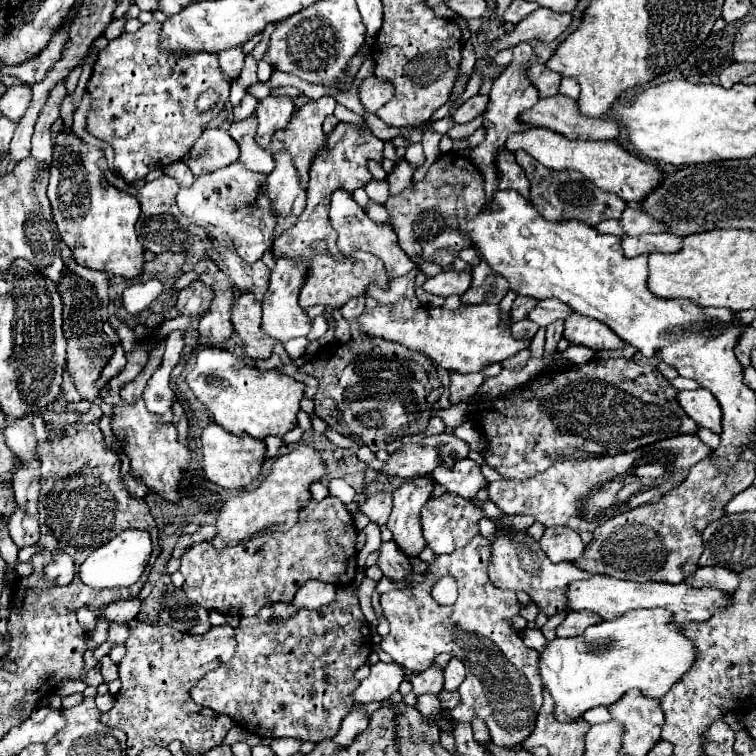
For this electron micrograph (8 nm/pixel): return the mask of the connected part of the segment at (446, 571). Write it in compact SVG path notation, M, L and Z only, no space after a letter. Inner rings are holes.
M476 535L476 539L472 539L460 551L454 551L450 555L438 555L430 565L430 571L426 573L424 583L418 583L410 591L394 589L394 591L384 593L380 597L380 603L390 623L390 633L386 639L382 639L380 645L396 663L416 673L428 669L432 661L436 659L436 655L440 653L452 653L454 657L462 659L462 663L466 665L466 678L458 688L462 701L458 707L450 711L450 717L454 721L466 721L466 723L472 721L474 717L480 717L490 729L492 743L498 747L510 749L510 747L522 745L530 737L532 729L536 727L536 715L542 705L542 681L540 681L540 671L538 671L540 655L538 651L526 647L520 635L510 627L510 619L518 615L520 603L514 591L504 591L490 583L488 573L486 573L486 559L490 559L490 555L492 555L490 541L482 535ZM444 575L454 577L458 583L458 599L452 607L438 605L430 595L436 581Z

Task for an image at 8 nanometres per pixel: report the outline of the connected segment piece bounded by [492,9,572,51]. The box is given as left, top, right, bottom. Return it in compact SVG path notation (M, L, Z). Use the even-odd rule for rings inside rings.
M538 9L532 15L528 15L524 21L520 21L512 33L506 33L504 37L500 37L492 47L496 51L502 51L506 47L514 47L514 45L518 45L522 41L530 41L530 39L540 39L540 41L550 43L558 35L562 35L570 27L570 23L572 23L570 13Z

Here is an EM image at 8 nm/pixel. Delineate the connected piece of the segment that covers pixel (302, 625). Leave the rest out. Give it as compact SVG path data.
M340 587L334 603L314 611L296 609L292 603L274 603L272 607L262 607L254 617L240 619L240 625L236 627L236 655L216 671L204 675L190 695L200 707L210 707L216 713L230 715L236 725L244 727L252 735L270 739L294 737L318 743L336 735L340 723L352 709L350 695L358 687L354 671L368 661L368 637L372 637L370 625L364 619L358 597L350 587Z

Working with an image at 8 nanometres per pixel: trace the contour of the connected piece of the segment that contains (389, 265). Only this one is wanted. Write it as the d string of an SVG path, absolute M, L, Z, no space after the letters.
M334 191L332 203L330 203L330 221L332 221L332 227L338 231L338 249L344 255L352 255L352 251L366 251L366 253L372 253L372 255L380 257L386 265L386 271L388 271L390 279L402 277L402 275L410 273L412 269L418 269L418 265L398 245L394 229L390 225L376 225L366 215L366 211L352 199L350 193Z

